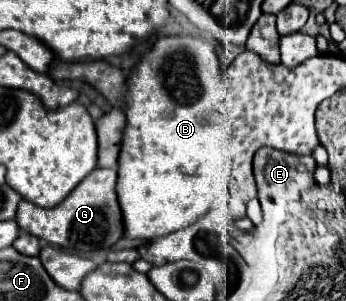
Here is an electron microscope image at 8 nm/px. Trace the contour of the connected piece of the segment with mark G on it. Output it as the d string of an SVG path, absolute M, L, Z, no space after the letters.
M98 167L90 175L86 175L86 179L68 195L68 199L54 209L42 209L22 199L16 223L30 235L66 249L94 251L112 247L122 237L122 213L116 201L116 179L118 173L114 169Z

